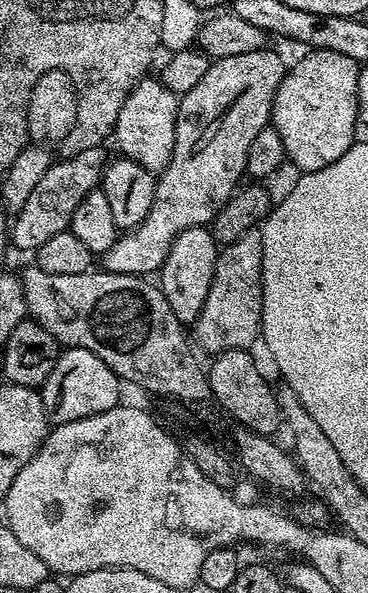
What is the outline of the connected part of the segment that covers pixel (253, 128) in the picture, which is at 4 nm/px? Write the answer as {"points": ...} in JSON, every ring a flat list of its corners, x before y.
{"points":[[271,49,216,58,207,75,191,91,180,94,175,151,169,166,156,178,151,211,147,211,143,223,122,232,106,251,104,272,156,274,179,234,196,225,208,226,237,192,241,176,247,173,247,151,251,151,255,135,270,124,275,95,287,72,286,62,281,62,280,55]]}

